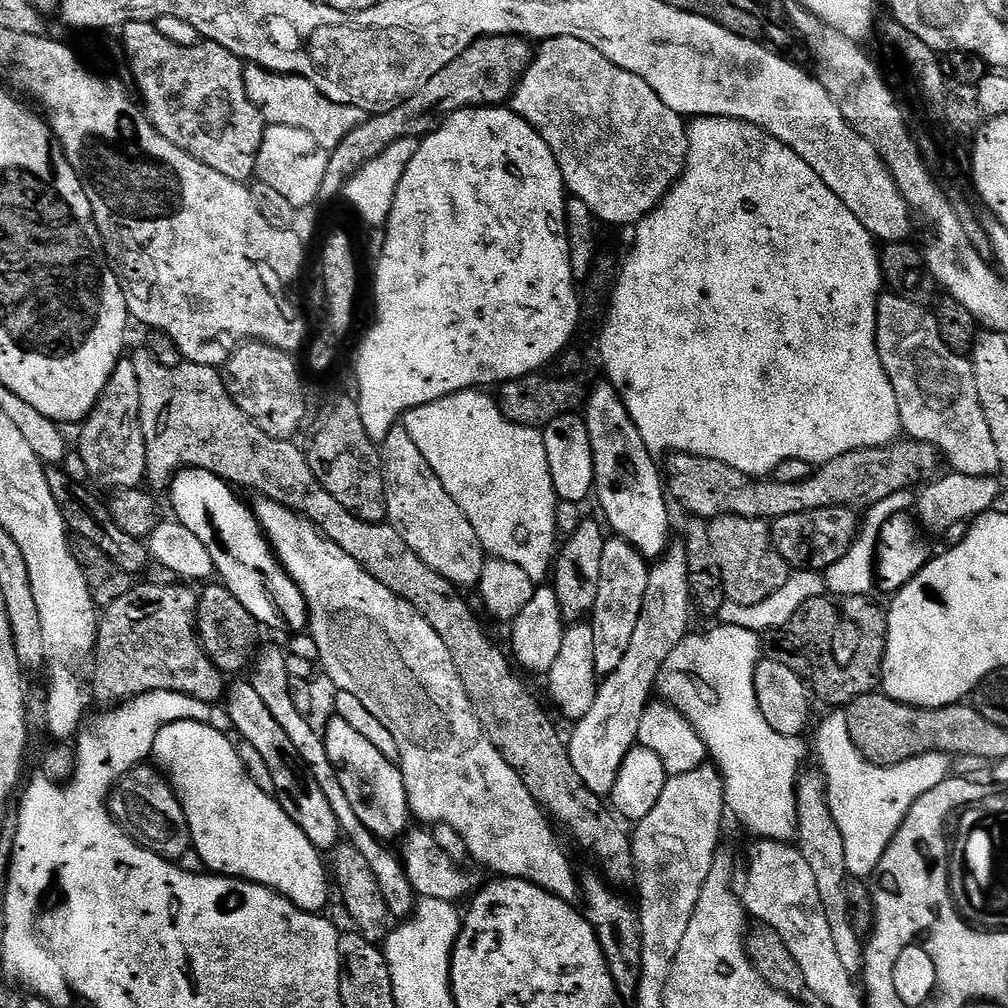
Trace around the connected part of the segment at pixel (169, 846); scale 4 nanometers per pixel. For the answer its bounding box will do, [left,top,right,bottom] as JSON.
[110,766,192,862]

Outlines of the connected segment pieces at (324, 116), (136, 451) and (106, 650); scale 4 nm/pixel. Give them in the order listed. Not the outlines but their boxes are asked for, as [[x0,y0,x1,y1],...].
[[244,64,369,149],[80,358,146,490],[92,582,226,706]]

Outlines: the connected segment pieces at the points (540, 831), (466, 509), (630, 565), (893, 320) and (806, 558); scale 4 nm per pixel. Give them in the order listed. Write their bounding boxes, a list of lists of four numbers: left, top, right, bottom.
[[254,498,581,902],[402,390,558,586],[590,538,650,677],[876,295,1000,477],[770,508,861,574]]

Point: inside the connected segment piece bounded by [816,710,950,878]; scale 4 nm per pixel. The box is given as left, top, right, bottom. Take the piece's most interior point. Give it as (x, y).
(869, 801)

